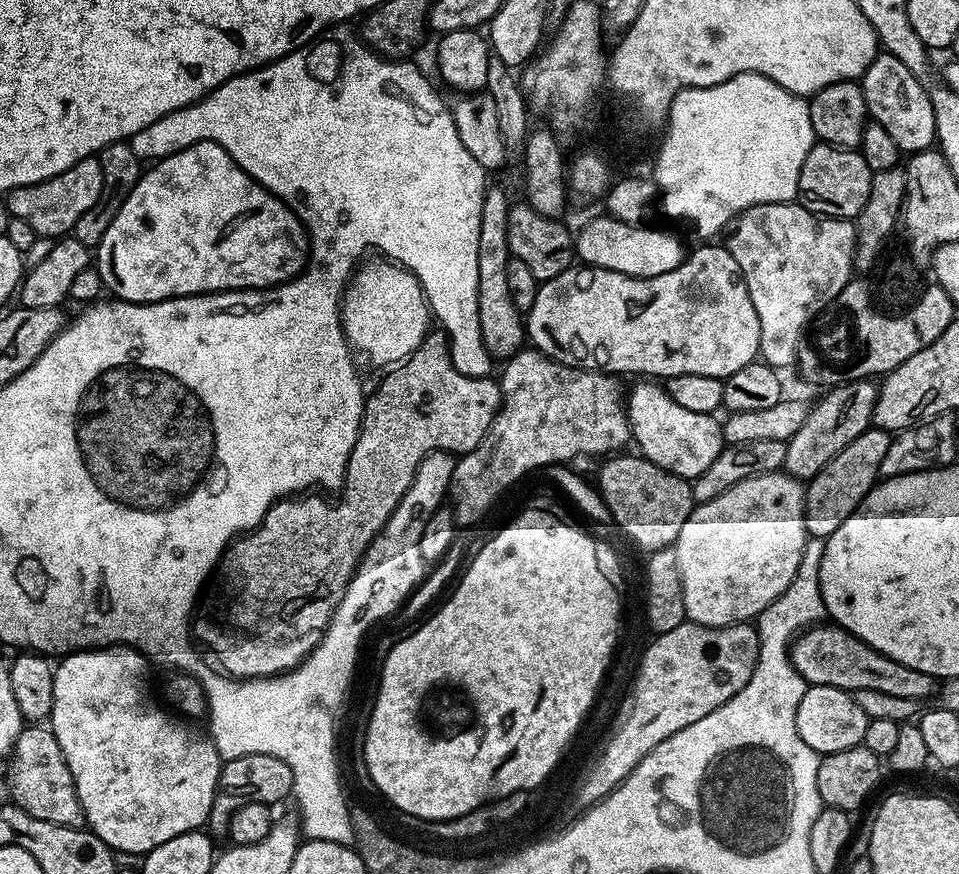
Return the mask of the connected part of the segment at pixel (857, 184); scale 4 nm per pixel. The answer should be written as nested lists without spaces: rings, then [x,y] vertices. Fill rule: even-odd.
[[[817,142],[813,144],[810,154],[806,154],[806,162],[798,178],[798,200],[805,208],[820,216],[855,218],[860,215],[862,206],[866,206],[871,181],[872,171],[859,151]]]

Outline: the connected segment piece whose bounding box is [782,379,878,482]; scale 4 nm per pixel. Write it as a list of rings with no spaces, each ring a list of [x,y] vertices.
[[[856,380],[849,384],[835,385],[817,405],[808,411],[806,422],[802,422],[798,434],[794,434],[786,442],[786,458],[782,462],[783,471],[795,480],[807,482],[814,479],[818,470],[834,458],[858,434],[862,434],[870,427],[873,414],[873,404],[877,400],[878,388],[871,380]]]

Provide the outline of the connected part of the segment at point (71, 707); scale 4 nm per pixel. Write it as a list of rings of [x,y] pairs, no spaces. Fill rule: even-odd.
[[[109,646],[106,648],[93,648],[67,653],[61,664],[54,668],[54,706],[50,717],[50,727],[58,738],[58,746],[62,746],[62,754],[70,766],[70,772],[74,778],[74,784],[78,790],[78,796],[82,802],[84,819],[87,827],[102,842],[106,842],[109,848],[116,852],[135,852],[146,854],[154,850],[154,846],[162,846],[162,842],[170,842],[170,838],[178,838],[178,834],[186,834],[203,829],[208,823],[208,815],[212,809],[212,803],[216,797],[216,787],[220,781],[222,757],[218,754],[216,743],[212,741],[207,731],[199,732],[191,719],[183,715],[171,716],[158,701],[152,697],[148,689],[148,664],[149,657],[136,651],[132,646]]]

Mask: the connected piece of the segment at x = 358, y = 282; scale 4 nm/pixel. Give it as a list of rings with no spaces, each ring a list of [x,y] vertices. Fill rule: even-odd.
[[[387,258],[375,259],[361,263],[345,288],[340,321],[353,353],[361,352],[372,364],[396,366],[411,356],[430,331],[430,309],[413,272]]]

